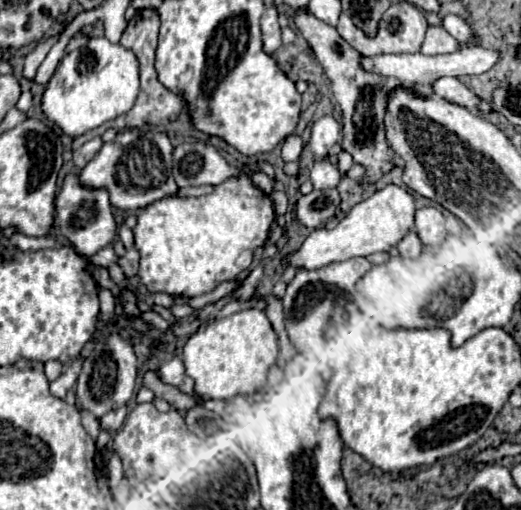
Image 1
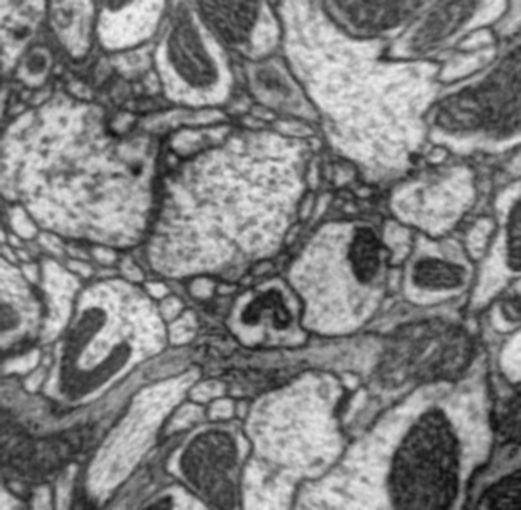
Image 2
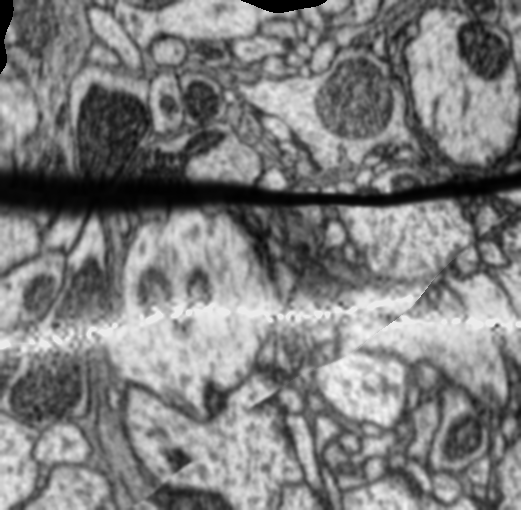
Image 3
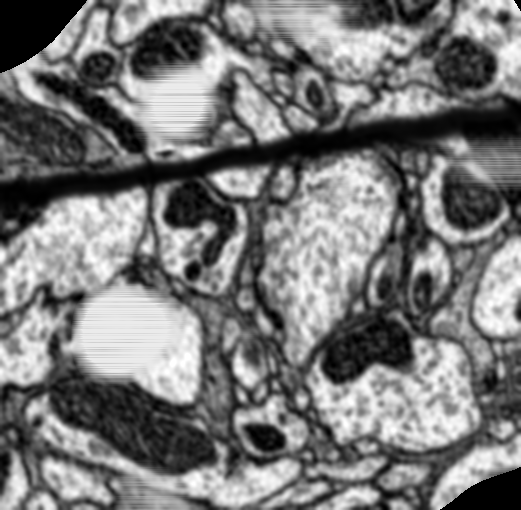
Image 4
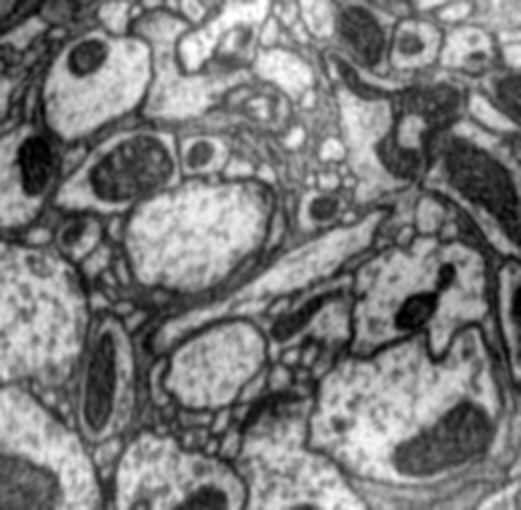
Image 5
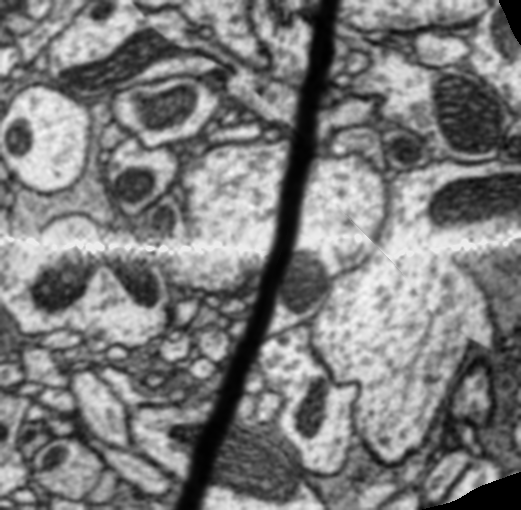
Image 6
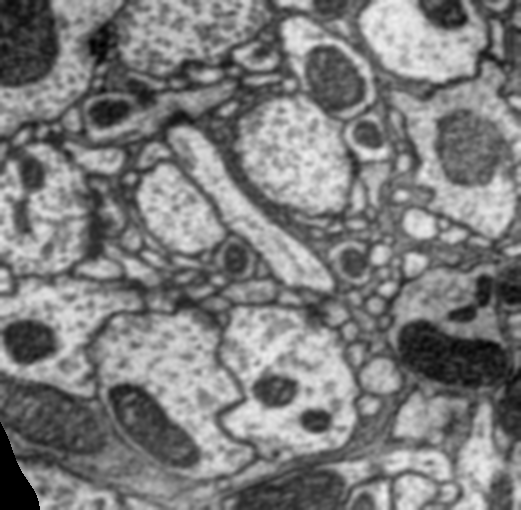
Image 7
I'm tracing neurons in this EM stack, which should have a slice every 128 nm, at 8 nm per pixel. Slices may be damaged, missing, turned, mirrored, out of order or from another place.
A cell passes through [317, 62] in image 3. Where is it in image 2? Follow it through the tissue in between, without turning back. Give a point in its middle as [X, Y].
[52, 244]

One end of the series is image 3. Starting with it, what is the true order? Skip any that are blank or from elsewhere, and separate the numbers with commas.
3, 7, 5, 1, 6, 4, 2

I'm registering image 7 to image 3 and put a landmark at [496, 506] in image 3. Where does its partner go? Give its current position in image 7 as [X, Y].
[29, 110]

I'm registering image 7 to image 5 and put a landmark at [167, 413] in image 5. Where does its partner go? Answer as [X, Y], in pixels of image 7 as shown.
[131, 183]

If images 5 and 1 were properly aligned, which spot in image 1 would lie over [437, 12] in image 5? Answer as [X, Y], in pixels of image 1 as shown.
[426, 11]

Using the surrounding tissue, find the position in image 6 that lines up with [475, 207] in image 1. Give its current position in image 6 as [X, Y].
[240, 448]

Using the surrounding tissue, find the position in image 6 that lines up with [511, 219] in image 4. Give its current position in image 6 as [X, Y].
[97, 91]

